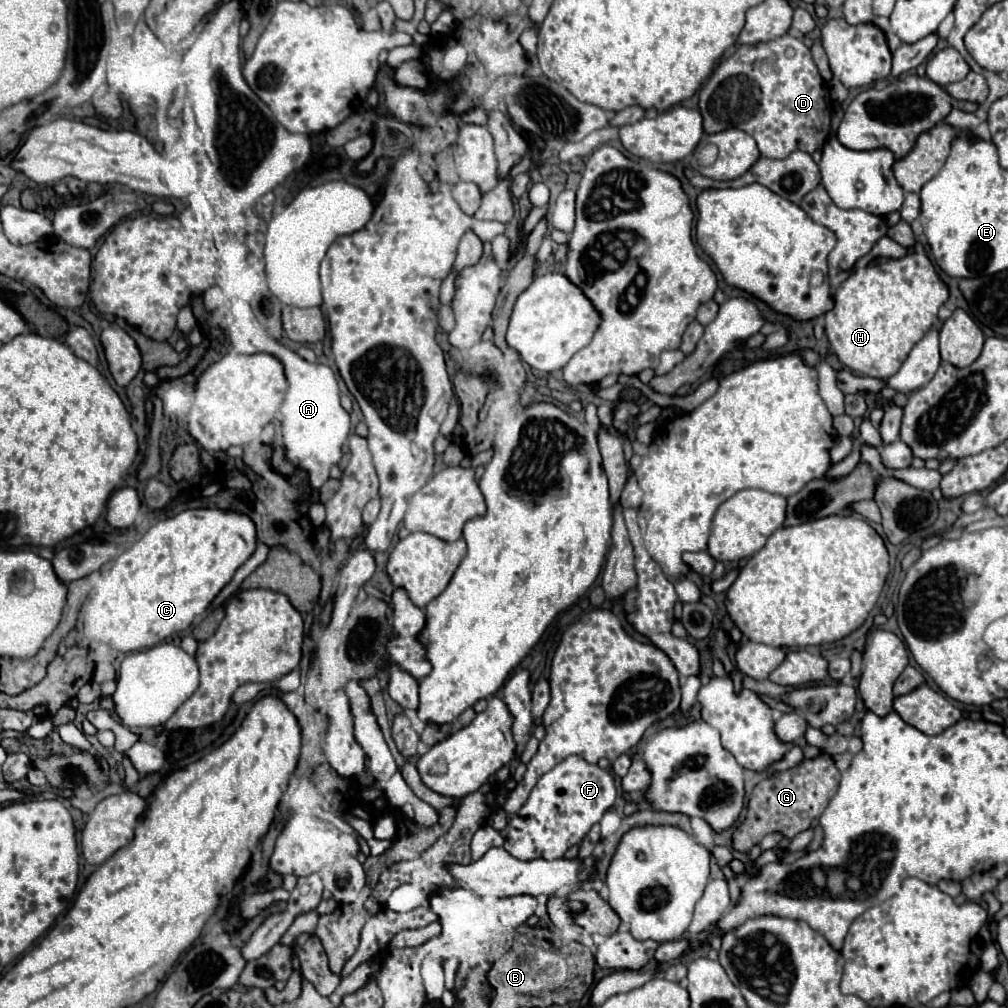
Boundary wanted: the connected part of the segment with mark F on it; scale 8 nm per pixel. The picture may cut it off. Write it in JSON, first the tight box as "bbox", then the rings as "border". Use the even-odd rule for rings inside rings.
{"bbox":[503,755,617,861],"border":[[[571,755],[547,771],[547,775],[539,777],[527,803],[509,821],[503,849],[521,861],[559,859],[569,847],[577,845],[595,823],[601,821],[603,813],[615,803],[615,797],[617,789],[609,771]]]}

